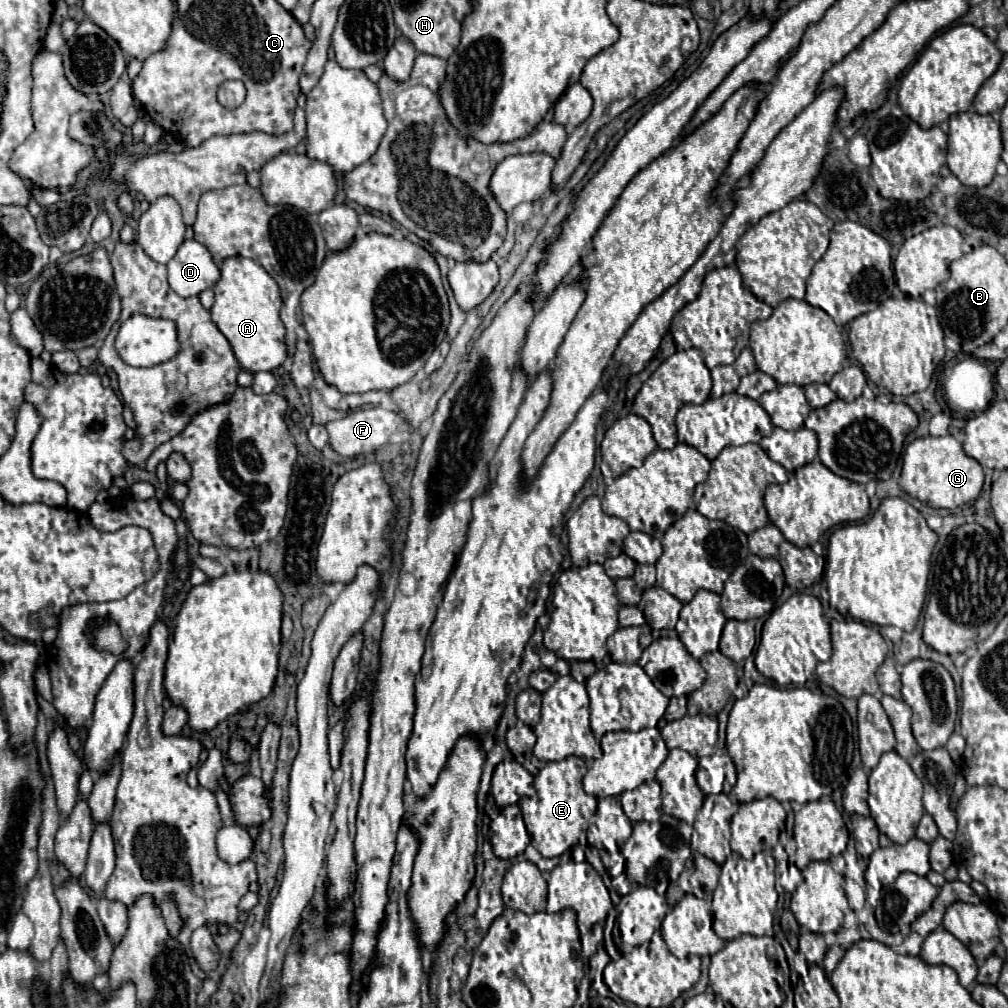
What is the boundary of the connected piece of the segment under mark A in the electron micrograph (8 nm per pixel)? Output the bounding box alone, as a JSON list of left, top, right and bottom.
[211,256,289,374]

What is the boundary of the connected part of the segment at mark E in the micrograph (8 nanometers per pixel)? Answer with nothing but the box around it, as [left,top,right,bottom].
[519,756,604,858]

